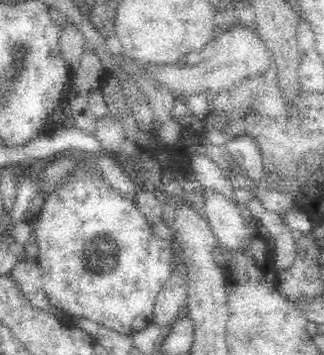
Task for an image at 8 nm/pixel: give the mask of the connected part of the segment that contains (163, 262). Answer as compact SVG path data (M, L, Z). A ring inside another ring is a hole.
M80 171L70 175L47 198L35 228L46 298L72 317L94 321L120 334L133 335L144 330L152 323L158 293L174 271L172 243L155 235L153 227L134 198L104 187L102 181L90 173Z

